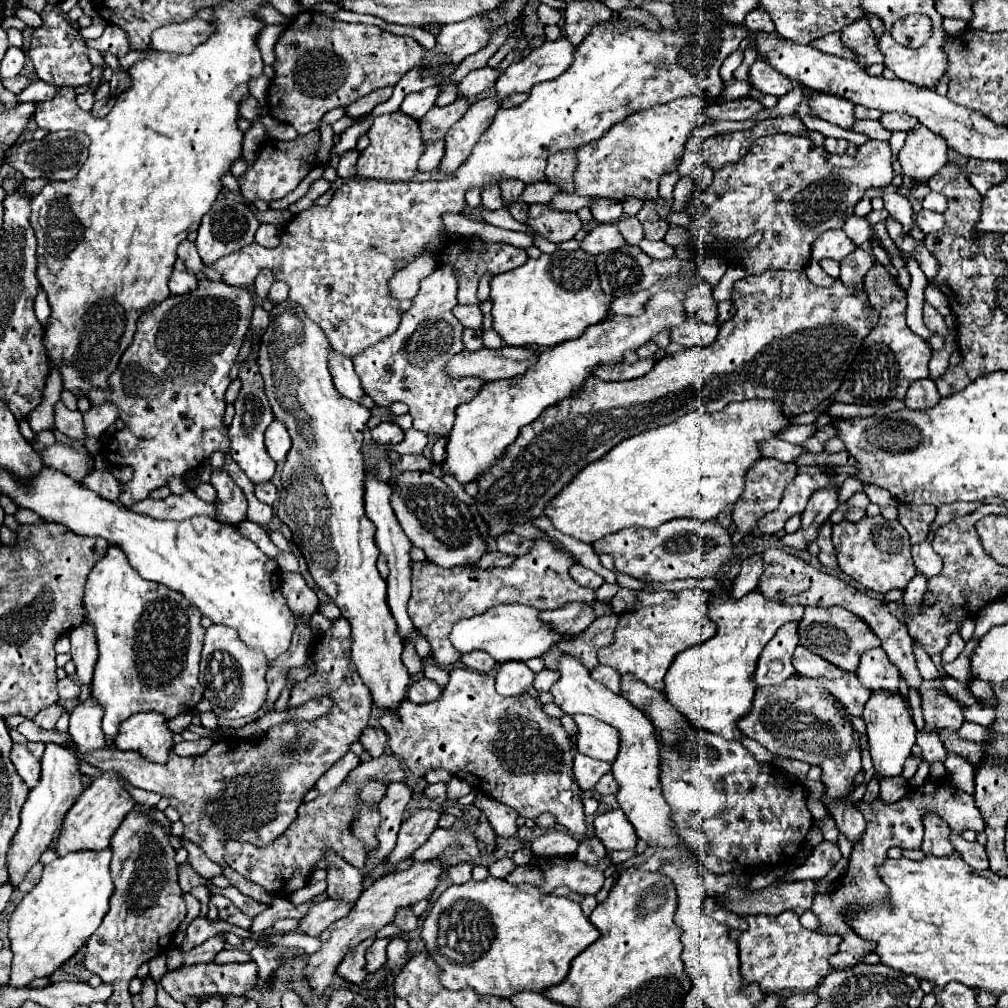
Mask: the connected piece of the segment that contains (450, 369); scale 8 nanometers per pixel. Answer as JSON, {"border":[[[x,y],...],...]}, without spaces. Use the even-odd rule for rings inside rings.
{"border":[[[503,345],[499,349],[479,349],[479,351],[461,351],[453,355],[445,373],[455,379],[477,377],[483,381],[497,381],[523,375],[537,361],[537,353],[525,347]]]}

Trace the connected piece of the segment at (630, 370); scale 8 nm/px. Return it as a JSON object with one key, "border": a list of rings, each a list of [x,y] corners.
{"border":[[[653,359],[637,361],[635,365],[627,365],[627,363],[623,363],[623,365],[609,365],[609,367],[595,369],[593,375],[597,375],[603,381],[629,381],[629,379],[637,379],[637,377],[645,375],[653,365],[655,365]]]}

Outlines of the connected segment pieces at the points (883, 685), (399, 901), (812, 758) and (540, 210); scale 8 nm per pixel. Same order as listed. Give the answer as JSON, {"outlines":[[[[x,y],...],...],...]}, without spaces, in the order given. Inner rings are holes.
{"outlines":[[[[883,647],[867,649],[861,655],[861,661],[857,667],[857,677],[871,691],[877,691],[877,689],[897,691],[899,689],[899,671],[889,661]]],[[[435,857],[435,859],[427,859],[427,861],[415,861],[409,869],[405,871],[397,871],[397,873],[389,873],[381,879],[377,879],[369,889],[365,889],[361,893],[361,897],[357,899],[355,907],[353,907],[353,913],[349,913],[347,917],[335,921],[333,925],[329,925],[323,933],[321,933],[321,949],[317,953],[311,955],[307,967],[305,967],[305,975],[309,977],[311,981],[311,987],[317,991],[317,995],[323,995],[325,989],[331,985],[331,979],[333,979],[333,973],[337,969],[337,965],[343,961],[343,957],[353,949],[357,947],[361,941],[365,941],[367,937],[375,935],[381,927],[385,927],[387,923],[393,921],[395,917],[395,911],[397,909],[403,909],[403,907],[411,907],[423,899],[431,899],[439,881],[441,881],[441,875],[445,873],[447,869],[447,863],[441,859],[441,857]]],[[[787,679],[775,687],[761,687],[755,693],[751,711],[737,721],[741,733],[761,741],[761,745],[783,757],[801,759],[809,765],[823,769],[823,785],[827,787],[825,797],[831,799],[837,795],[845,797],[853,789],[853,777],[861,769],[861,749],[857,731],[851,723],[839,715],[833,697],[813,679]]],[[[530,205],[526,225],[535,233],[559,244],[573,239],[573,235],[581,229],[583,223],[575,213],[555,211],[547,205]]]]}

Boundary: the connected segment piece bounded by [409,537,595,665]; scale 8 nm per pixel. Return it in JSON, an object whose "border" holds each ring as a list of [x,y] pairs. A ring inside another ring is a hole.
{"border":[[[533,539],[533,547],[523,557],[517,557],[513,565],[505,569],[465,569],[453,567],[443,569],[429,561],[413,563],[411,585],[413,593],[409,599],[409,617],[415,629],[431,643],[431,655],[437,663],[453,665],[459,661],[459,653],[449,643],[449,631],[455,621],[463,617],[473,617],[479,613],[487,613],[489,609],[503,603],[523,603],[537,611],[559,609],[571,601],[593,603],[595,591],[577,585],[569,569],[575,565],[575,557],[557,547],[547,539]]]}

